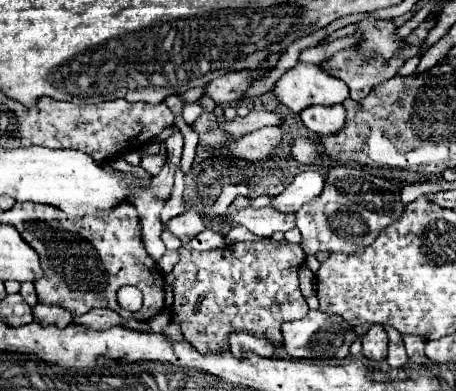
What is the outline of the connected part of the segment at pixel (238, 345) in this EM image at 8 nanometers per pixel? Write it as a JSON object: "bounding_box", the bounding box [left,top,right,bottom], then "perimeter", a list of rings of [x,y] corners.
{"bounding_box":[228,330,266,356],"perimeter":[[[244,330],[232,332],[230,338],[228,338],[228,344],[230,344],[230,350],[232,350],[234,354],[238,354],[238,356],[240,356],[242,352],[246,352],[246,350],[256,350],[256,352],[262,354],[262,348],[266,346],[266,342],[256,344],[256,336],[252,336],[252,334],[244,332]]]}

